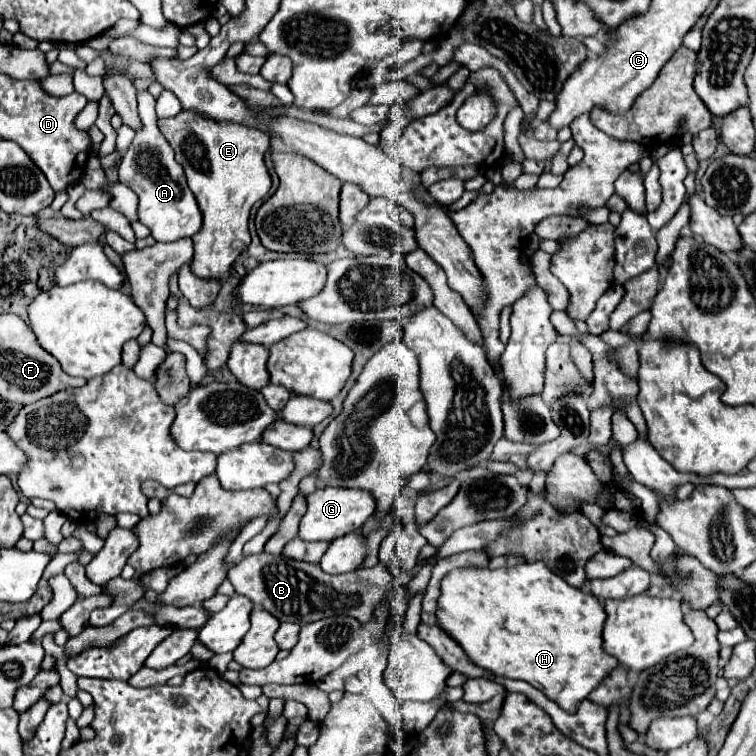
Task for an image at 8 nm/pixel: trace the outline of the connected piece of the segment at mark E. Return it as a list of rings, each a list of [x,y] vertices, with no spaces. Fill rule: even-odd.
[[[183,109],[175,117],[159,119],[159,129],[165,133],[167,141],[175,149],[177,161],[183,165],[189,187],[195,193],[199,209],[203,213],[203,225],[201,225],[199,233],[195,233],[191,237],[193,243],[195,243],[195,255],[193,255],[193,261],[191,261],[193,273],[199,275],[199,277],[227,279],[233,261],[251,243],[249,211],[271,189],[271,175],[265,167],[265,153],[271,147],[273,135],[269,135],[267,131],[261,131],[257,127],[247,127],[247,125],[241,125],[241,123],[231,123],[231,121],[219,123],[219,121],[213,121],[205,115],[201,115],[201,113],[187,111],[187,109]]]

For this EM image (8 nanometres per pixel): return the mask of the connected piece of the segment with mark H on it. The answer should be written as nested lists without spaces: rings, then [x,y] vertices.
[[[543,561],[501,569],[457,567],[441,579],[435,615],[437,627],[441,627],[475,665],[495,675],[527,681],[567,711],[575,711],[579,701],[617,665],[617,661],[601,649],[601,629],[605,623],[603,605],[591,593],[565,585]]]

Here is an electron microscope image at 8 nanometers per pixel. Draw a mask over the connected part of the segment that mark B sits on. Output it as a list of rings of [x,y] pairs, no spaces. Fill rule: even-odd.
[[[267,553],[245,557],[229,569],[227,579],[233,583],[237,595],[251,599],[255,605],[261,605],[279,621],[301,625],[331,615],[351,615],[365,625],[373,617],[373,607],[393,587],[393,577],[383,563],[377,563],[371,569],[355,569],[343,575],[327,575],[319,565],[287,559],[283,555],[273,557]]]

